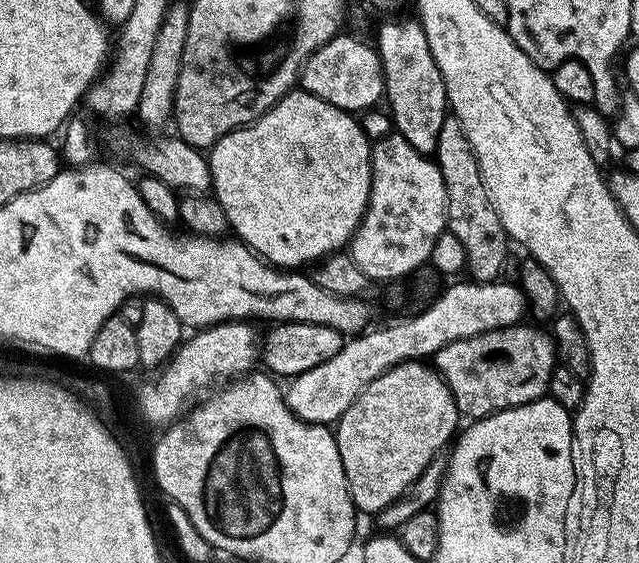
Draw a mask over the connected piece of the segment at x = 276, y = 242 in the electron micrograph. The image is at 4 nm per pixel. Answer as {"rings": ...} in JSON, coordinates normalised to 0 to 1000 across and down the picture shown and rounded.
{"rings":[[[462,158],[452,162],[426,195],[415,197],[397,218],[388,218],[382,226],[358,233],[351,243],[338,249],[333,261],[327,263],[326,281],[329,286],[332,346],[349,368],[351,378],[355,380],[358,409],[377,430],[383,432],[391,444],[401,448],[407,458],[416,462],[426,474],[473,478],[480,471],[490,471],[509,460],[512,453],[521,453],[523,448],[537,444],[546,433],[554,410],[570,385],[573,366],[579,355],[579,330],[582,329],[581,266],[581,247],[571,240],[565,217],[549,199],[526,194],[526,187],[513,187],[513,179],[501,179],[501,172],[495,172],[488,165]]]}

